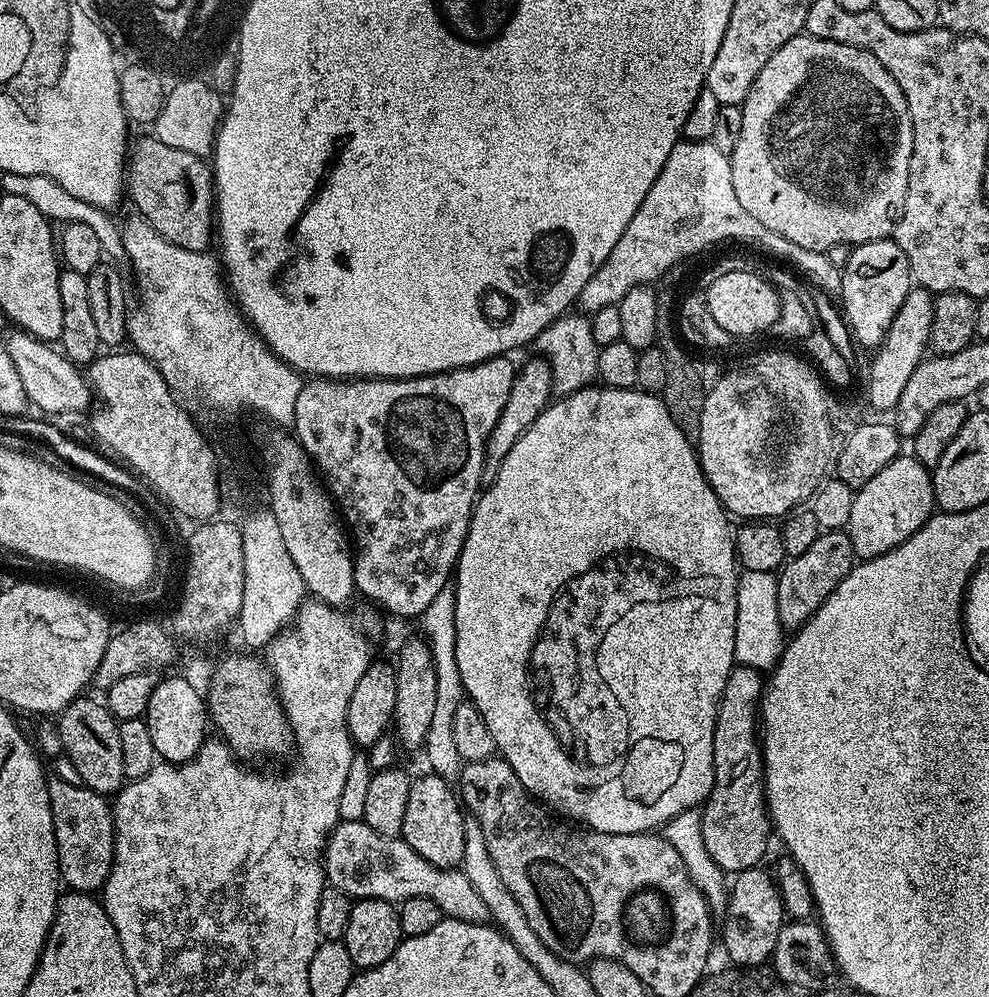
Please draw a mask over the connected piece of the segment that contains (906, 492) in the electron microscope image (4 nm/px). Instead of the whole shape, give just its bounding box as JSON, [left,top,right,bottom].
[846,454,934,561]

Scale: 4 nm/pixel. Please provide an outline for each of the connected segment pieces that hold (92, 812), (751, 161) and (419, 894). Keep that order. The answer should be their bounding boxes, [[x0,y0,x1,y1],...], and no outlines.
[[48,774,112,894],[730,34,912,254],[326,820,486,924]]

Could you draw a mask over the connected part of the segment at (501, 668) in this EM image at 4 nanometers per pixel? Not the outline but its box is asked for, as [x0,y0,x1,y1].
[454,386,738,836]

